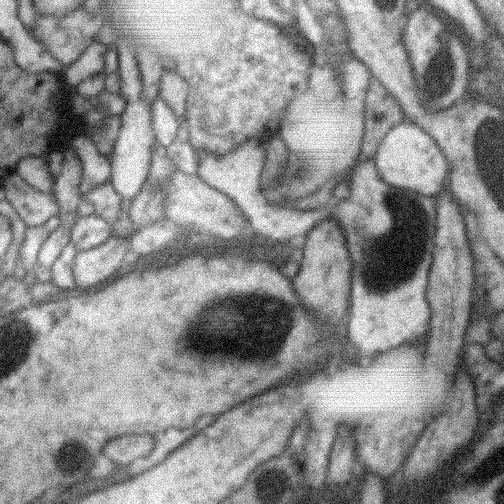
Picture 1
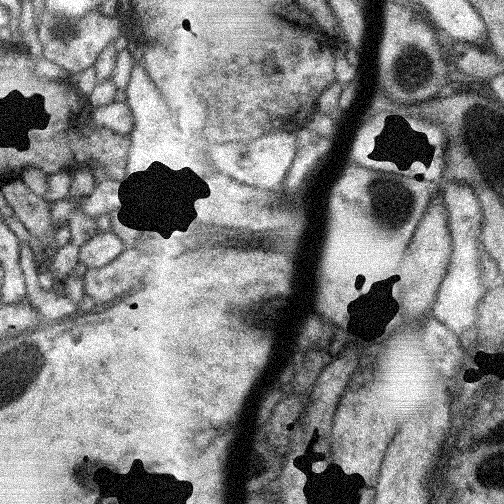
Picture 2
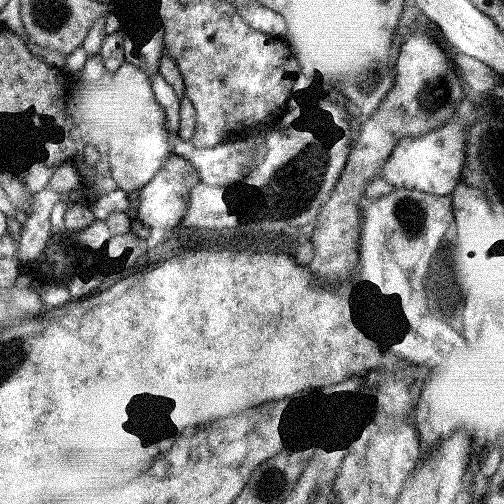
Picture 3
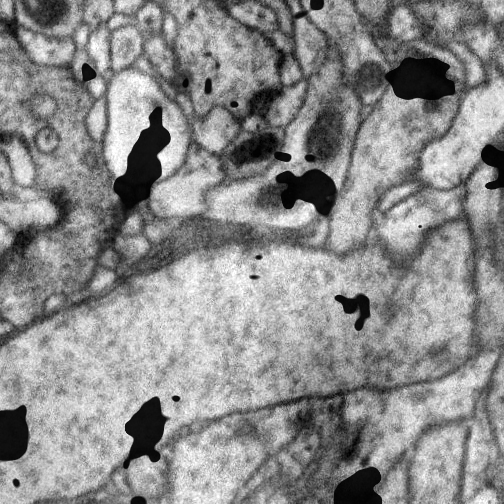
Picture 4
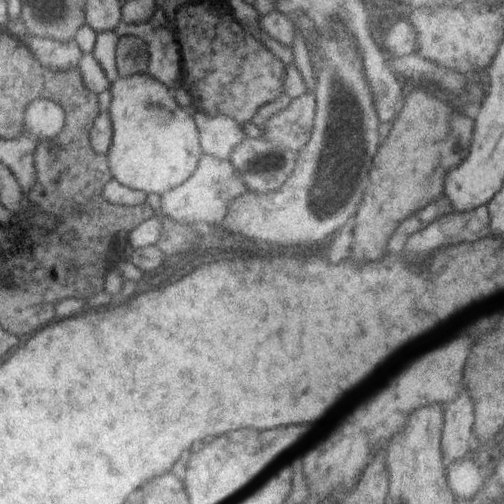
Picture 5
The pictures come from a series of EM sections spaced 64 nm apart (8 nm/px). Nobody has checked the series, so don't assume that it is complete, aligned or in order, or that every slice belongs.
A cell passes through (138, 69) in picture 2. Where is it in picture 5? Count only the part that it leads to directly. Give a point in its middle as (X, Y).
(156, 146)

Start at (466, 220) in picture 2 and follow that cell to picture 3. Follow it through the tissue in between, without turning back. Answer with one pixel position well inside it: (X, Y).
(489, 315)

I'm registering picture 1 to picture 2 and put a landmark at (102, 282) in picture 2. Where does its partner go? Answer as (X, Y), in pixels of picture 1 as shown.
(91, 267)

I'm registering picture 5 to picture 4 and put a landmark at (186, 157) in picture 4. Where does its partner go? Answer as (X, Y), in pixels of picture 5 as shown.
(192, 165)

